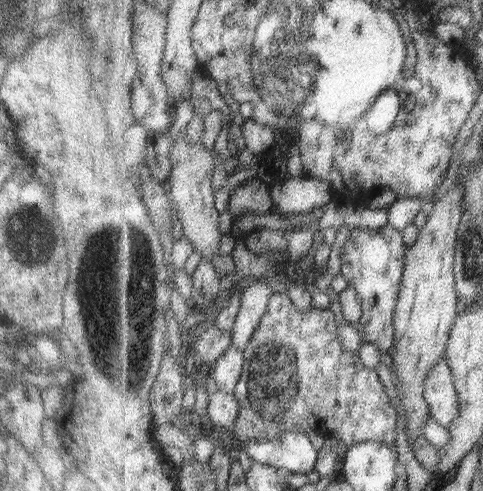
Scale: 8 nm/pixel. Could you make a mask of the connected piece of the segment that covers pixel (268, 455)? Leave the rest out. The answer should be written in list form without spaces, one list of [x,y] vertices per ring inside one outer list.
[[[286,432],[275,441],[249,441],[243,445],[254,462],[273,466],[284,474],[309,474],[316,469],[320,440],[312,434]]]

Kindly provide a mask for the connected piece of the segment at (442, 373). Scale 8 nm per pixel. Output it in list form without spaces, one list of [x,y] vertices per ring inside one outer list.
[[[446,358],[433,367],[424,386],[431,417],[442,427],[449,428],[459,417],[460,400],[452,368]]]

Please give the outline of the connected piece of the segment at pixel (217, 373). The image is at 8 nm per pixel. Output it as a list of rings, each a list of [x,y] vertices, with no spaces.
[[[236,346],[229,348],[227,352],[210,370],[210,376],[215,380],[218,391],[233,393],[238,386],[243,373],[244,351]]]

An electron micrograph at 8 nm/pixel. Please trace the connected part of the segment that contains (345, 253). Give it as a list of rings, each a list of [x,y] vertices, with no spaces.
[[[385,225],[380,229],[353,230],[341,248],[341,274],[347,286],[354,288],[362,300],[362,317],[357,327],[364,342],[390,351],[395,342],[394,316],[404,278],[405,244],[401,230]]]

